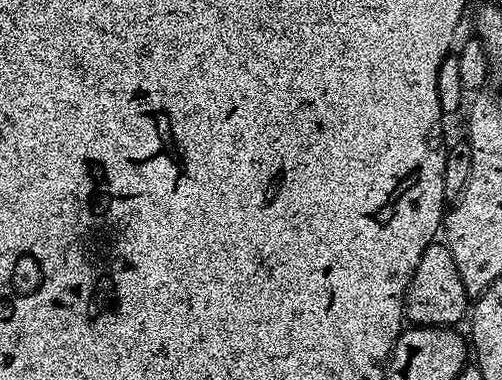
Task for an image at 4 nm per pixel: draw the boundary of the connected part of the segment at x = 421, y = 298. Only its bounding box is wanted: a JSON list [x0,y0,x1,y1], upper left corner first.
[404,241,470,327]

